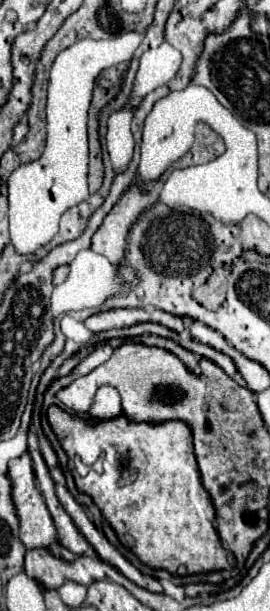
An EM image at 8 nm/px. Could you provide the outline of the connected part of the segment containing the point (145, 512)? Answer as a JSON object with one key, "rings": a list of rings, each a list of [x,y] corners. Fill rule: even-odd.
{"rings":[[[56,405],[48,409],[48,421],[69,457],[68,468],[73,471],[76,487],[82,493],[92,495],[102,519],[116,531],[120,543],[126,545],[144,565],[166,569],[172,575],[228,569],[228,553],[214,527],[216,511],[202,487],[192,433],[184,421],[150,425],[132,423],[120,415],[110,421],[88,425],[82,417],[70,415]],[[102,453],[106,461],[104,473],[98,475],[98,481],[94,481],[92,487],[88,487],[88,474],[85,477],[77,475],[73,459],[78,455],[86,465],[92,465]],[[116,453],[122,453],[120,467],[116,465]],[[120,469],[136,469],[138,479],[126,487],[118,487],[116,479],[120,477]]]}

